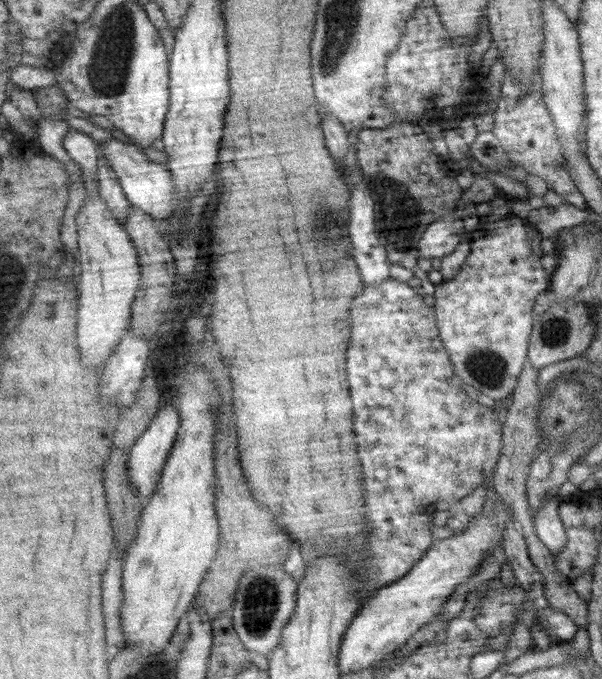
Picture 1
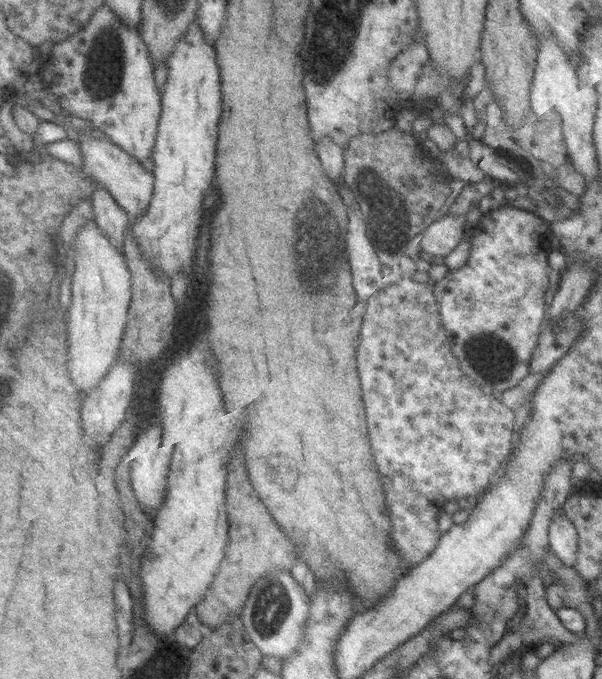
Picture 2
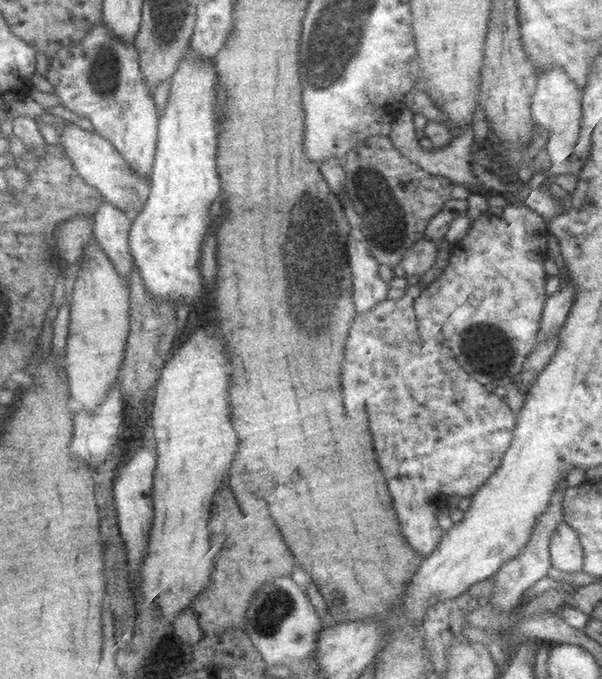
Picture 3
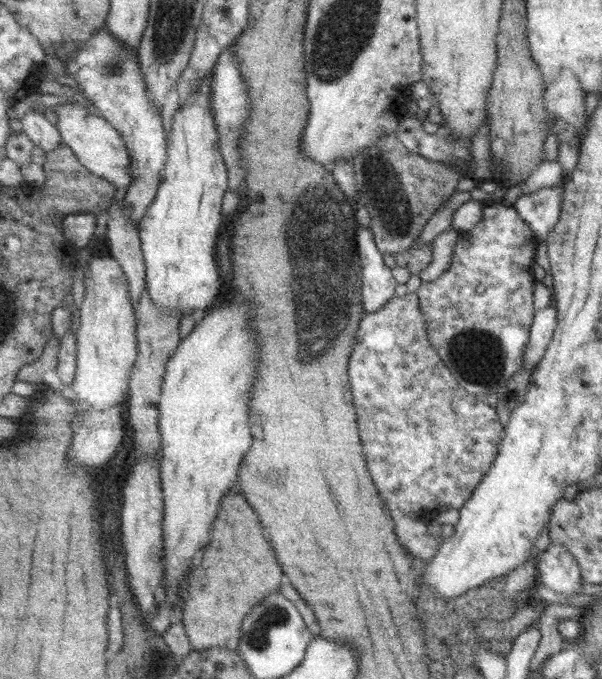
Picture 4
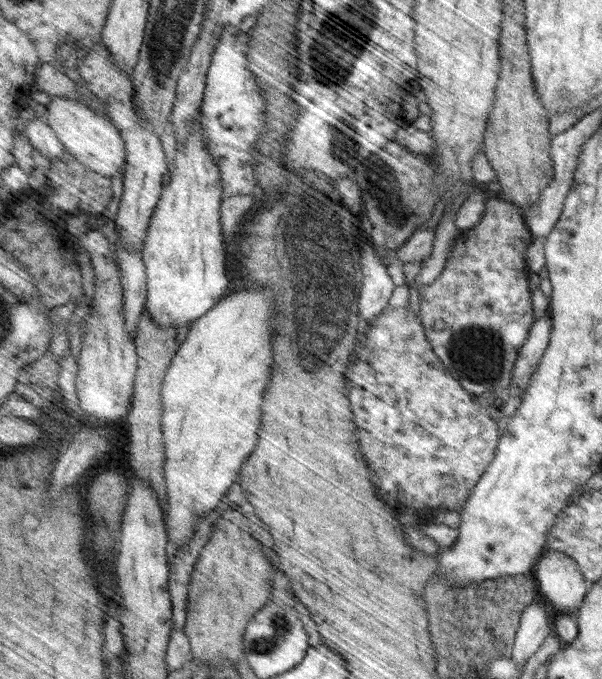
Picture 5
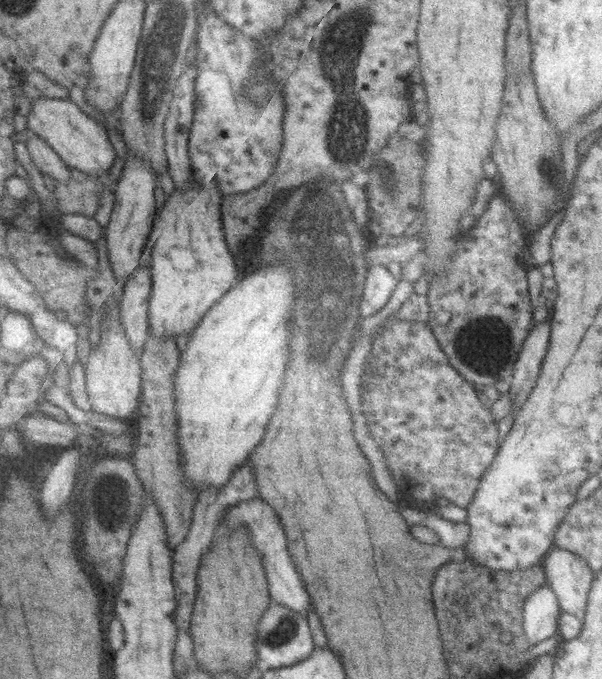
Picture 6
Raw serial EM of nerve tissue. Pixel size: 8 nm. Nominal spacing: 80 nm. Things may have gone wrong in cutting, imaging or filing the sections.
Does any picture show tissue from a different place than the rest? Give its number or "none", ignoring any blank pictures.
none

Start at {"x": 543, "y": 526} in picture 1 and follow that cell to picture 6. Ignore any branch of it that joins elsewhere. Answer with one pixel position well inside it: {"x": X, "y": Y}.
{"x": 571, "y": 578}

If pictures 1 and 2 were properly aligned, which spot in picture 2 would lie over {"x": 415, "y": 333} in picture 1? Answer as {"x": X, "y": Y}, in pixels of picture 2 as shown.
{"x": 423, "y": 327}

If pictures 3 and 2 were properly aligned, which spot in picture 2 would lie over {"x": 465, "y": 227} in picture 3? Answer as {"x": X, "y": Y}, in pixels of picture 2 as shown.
{"x": 482, "y": 212}

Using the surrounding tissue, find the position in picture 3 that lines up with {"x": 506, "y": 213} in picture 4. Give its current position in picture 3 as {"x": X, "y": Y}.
{"x": 497, "y": 222}

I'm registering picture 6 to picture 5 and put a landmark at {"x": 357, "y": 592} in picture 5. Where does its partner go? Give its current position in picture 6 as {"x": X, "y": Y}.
{"x": 362, "y": 585}

